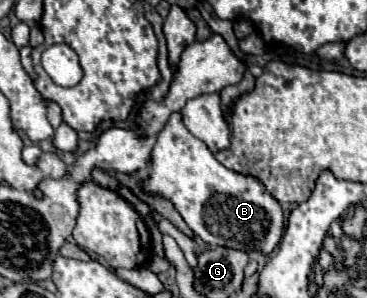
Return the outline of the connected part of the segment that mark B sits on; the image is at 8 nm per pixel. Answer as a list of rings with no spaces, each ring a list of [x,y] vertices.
[[[175,111],[161,129],[151,159],[153,167],[151,177],[145,181],[145,189],[171,199],[191,231],[209,247],[271,255],[279,245],[285,229],[281,203],[255,175],[243,175],[223,167],[211,149],[189,133],[179,111]]]

